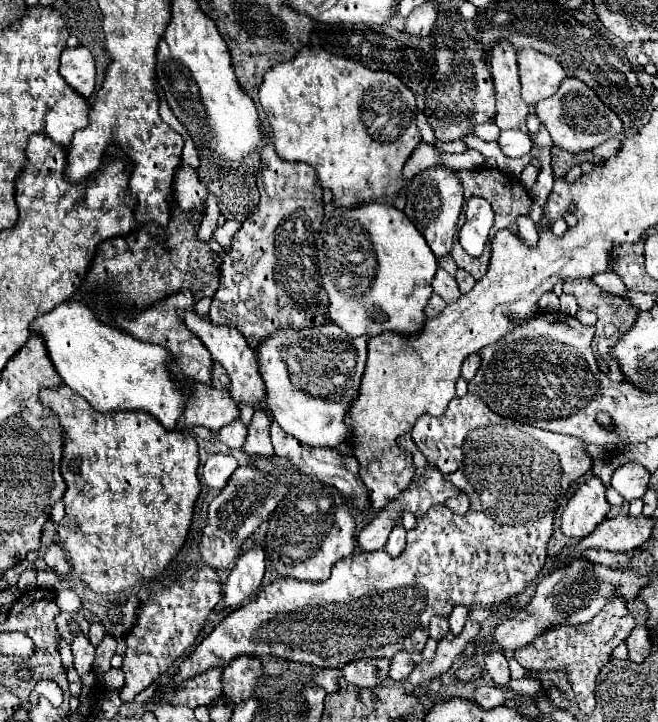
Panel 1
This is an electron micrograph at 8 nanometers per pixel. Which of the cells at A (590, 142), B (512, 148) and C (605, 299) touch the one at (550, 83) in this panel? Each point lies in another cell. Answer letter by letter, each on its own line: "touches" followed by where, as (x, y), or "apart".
A: touches (553, 93)
B: apart
C: apart

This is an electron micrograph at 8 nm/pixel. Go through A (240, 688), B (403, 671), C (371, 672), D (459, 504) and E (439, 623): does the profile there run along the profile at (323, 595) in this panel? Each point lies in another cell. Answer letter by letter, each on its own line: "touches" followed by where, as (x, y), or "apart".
A: touches (234, 659)
B: touches (400, 652)
C: touches (364, 657)
D: touches (466, 510)
E: touches (430, 620)

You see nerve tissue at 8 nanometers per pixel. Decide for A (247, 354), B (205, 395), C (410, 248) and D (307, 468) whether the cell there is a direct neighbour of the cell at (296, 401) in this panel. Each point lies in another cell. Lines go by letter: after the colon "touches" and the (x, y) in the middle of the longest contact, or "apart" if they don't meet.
A: touches (260, 377)
B: apart
C: touches (347, 333)
D: touches (305, 443)

